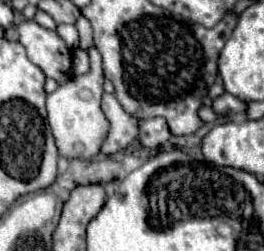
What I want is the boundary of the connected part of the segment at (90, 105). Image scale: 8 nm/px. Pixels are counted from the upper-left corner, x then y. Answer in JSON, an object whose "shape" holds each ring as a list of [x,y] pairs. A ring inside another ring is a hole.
{"shape":[[[91,47],[87,53],[91,61],[89,73],[71,77],[67,83],[59,85],[57,91],[47,95],[49,125],[55,137],[55,145],[59,149],[59,157],[65,157],[65,159],[93,159],[99,153],[109,133],[109,121],[101,111],[101,95],[103,95],[101,55],[95,47]]]}

